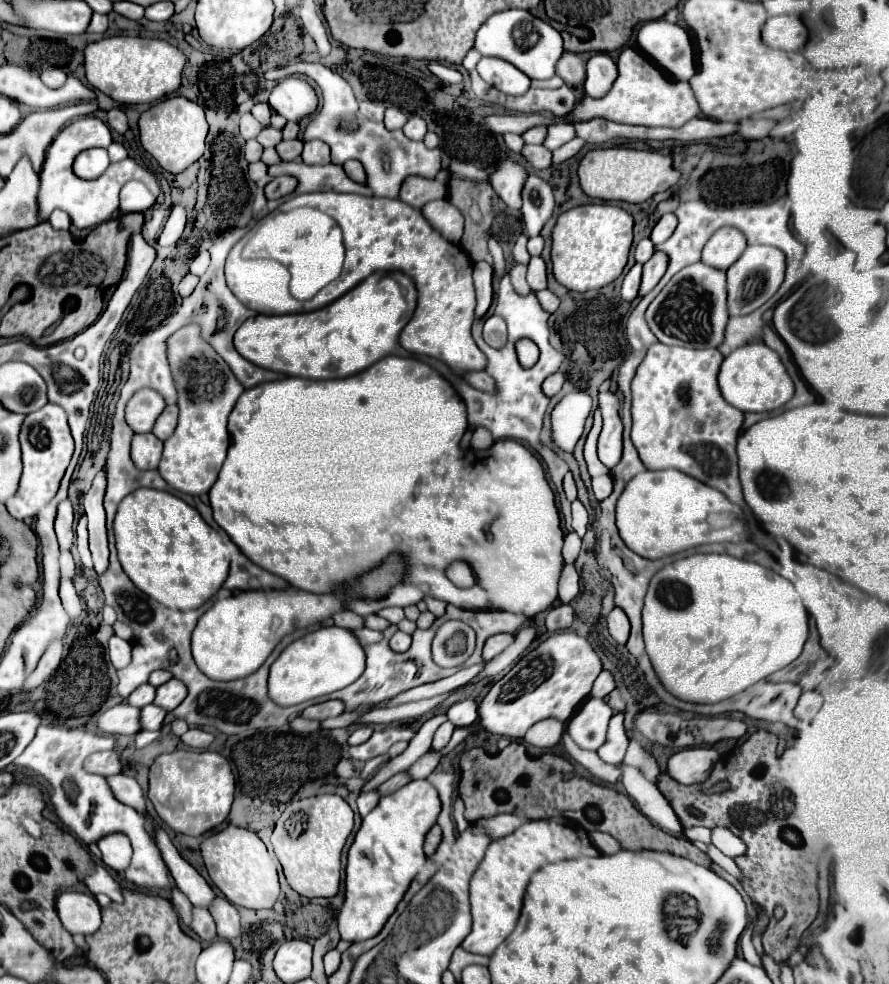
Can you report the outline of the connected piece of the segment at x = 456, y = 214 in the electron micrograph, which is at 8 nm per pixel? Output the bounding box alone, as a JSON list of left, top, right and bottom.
[422,199,464,243]

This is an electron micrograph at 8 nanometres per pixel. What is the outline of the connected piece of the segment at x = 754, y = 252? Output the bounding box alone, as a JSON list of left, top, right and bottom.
[726,245,784,317]

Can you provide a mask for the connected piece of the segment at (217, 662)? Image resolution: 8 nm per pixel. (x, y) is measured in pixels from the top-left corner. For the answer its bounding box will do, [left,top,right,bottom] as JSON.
[192,589,342,681]

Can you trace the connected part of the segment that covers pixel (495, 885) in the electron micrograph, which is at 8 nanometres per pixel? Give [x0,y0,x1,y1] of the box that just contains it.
[462,817,598,955]

